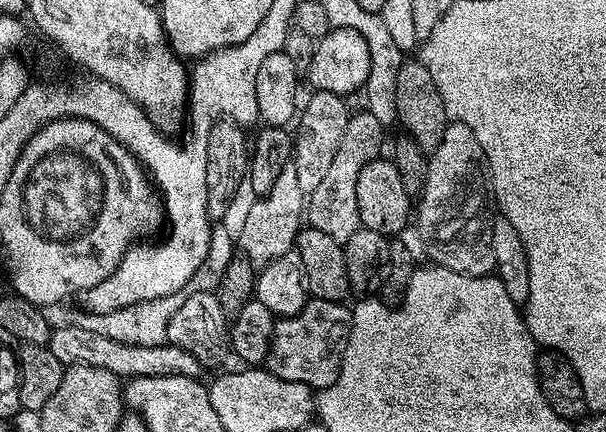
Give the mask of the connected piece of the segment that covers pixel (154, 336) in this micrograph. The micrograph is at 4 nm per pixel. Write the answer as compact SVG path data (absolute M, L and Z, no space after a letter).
M216 222L211 225L211 240L208 248L208 254L204 263L196 270L193 278L187 282L183 290L170 296L156 298L156 300L146 300L126 308L120 308L110 313L94 313L85 307L78 308L73 306L74 302L70 300L61 300L60 302L50 303L46 306L49 313L52 312L70 312L69 323L73 327L82 327L83 330L94 331L95 334L112 338L113 341L123 342L124 345L134 346L156 346L167 341L167 326L171 321L173 314L176 314L180 306L184 304L189 296L194 293L208 293L217 291L222 284L224 271L227 270L231 258L236 255L236 242L233 231L230 232L224 222Z

